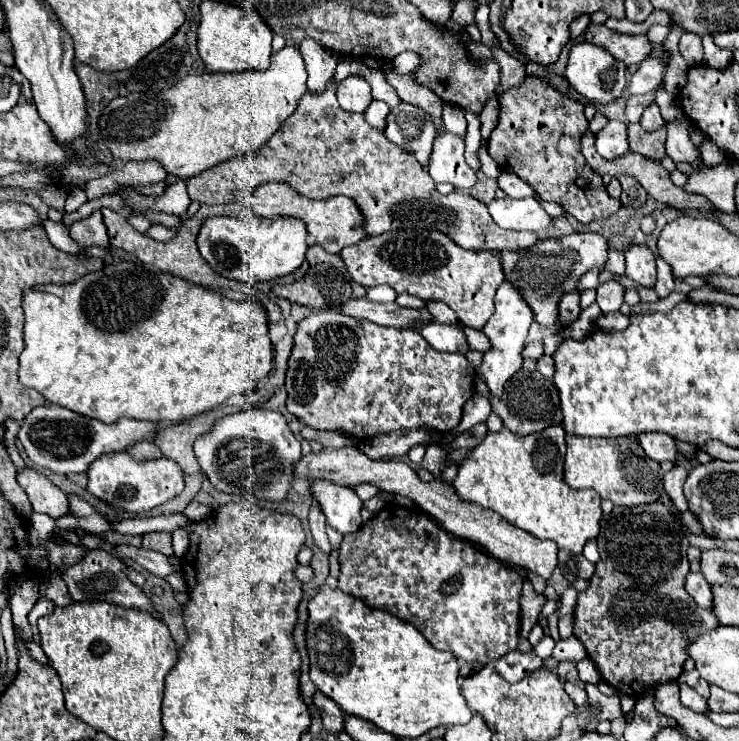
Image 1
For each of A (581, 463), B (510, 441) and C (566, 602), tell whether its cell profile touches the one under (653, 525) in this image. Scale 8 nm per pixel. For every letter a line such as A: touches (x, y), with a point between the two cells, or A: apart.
A: touches (637, 504)
B: touches (599, 527)
C: touches (575, 604)

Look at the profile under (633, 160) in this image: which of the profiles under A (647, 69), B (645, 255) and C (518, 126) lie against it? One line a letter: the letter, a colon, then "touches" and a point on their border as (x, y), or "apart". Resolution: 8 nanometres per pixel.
A: apart
B: apart
C: touches (584, 157)

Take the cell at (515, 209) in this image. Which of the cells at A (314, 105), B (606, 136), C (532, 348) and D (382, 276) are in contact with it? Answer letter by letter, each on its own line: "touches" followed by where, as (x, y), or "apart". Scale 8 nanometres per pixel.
A: touches (507, 229)
B: apart
C: apart
D: apart

